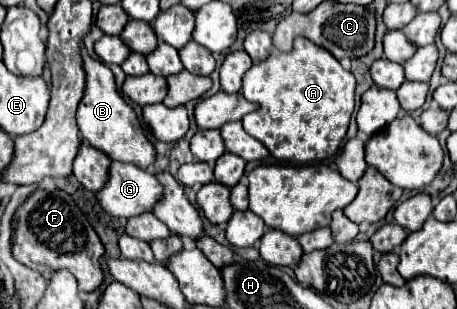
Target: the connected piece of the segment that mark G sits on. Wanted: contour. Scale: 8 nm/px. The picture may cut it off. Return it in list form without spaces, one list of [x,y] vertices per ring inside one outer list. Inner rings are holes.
[[[112,162],[110,166],[110,178],[108,184],[104,186],[104,190],[98,192],[98,202],[100,206],[114,218],[134,218],[138,214],[146,214],[152,212],[154,206],[162,200],[164,196],[164,188],[158,182],[158,178],[148,172],[148,170],[140,170],[134,164],[122,164],[122,162]]]

